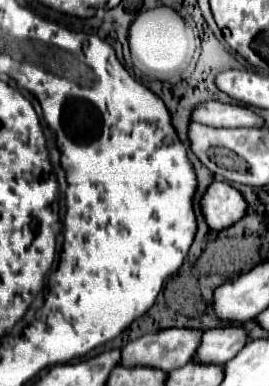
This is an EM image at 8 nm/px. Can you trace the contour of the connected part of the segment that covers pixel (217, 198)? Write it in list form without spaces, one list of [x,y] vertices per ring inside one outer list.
[[[212,181],[200,199],[202,215],[210,229],[226,229],[246,213],[246,201],[238,189],[226,181]]]

